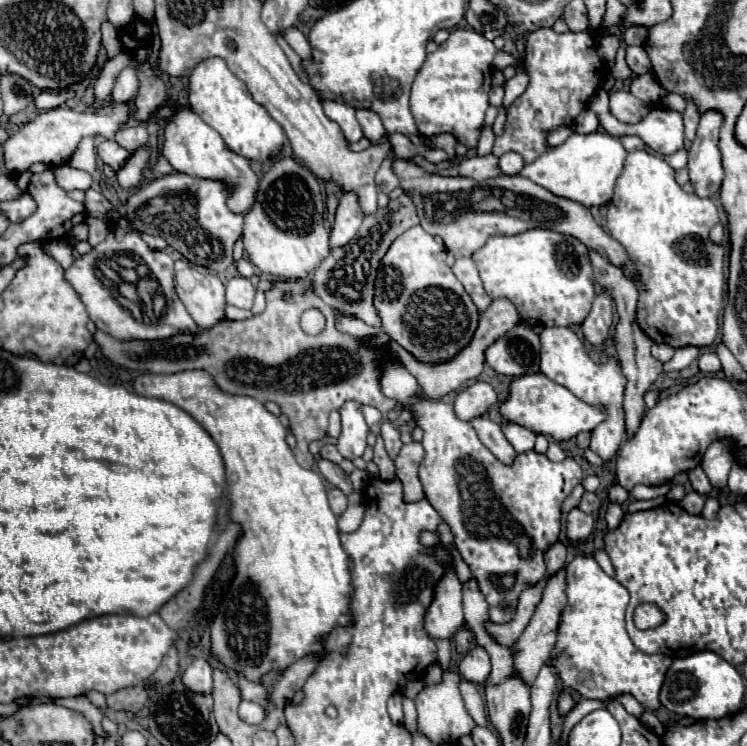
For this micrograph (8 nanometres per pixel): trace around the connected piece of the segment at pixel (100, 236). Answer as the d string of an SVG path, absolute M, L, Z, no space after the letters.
M88 217L86 221L88 221L88 225L90 225L88 243L90 243L90 245L98 245L100 241L104 241L106 235L108 235L108 231L110 231L108 223L102 221L102 219L94 219L94 217Z

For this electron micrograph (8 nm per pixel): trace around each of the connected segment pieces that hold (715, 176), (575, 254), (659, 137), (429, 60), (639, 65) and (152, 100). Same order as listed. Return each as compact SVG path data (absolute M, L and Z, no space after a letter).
M708 111L700 117L696 139L688 151L688 171L690 183L698 197L714 197L720 191L724 173L718 149L718 133L722 125L722 115Z
M532 229L514 237L492 237L488 243L472 255L478 265L480 277L484 281L484 289L492 299L508 299L516 305L522 319L536 319L544 327L570 327L582 323L590 313L592 301L596 297L592 265L588 257L588 249L568 235L560 235L548 229Z
M596 89L594 95L590 97L588 107L598 115L600 125L606 129L606 133L614 135L614 137L624 137L624 135L638 135L644 143L648 143L652 149L656 149L662 155L672 155L678 149L682 149L682 139L684 139L684 125L682 125L682 115L678 111L672 109L664 109L664 107L654 107L650 109L638 123L624 123L618 121L610 109L608 109L608 93L604 89Z
M452 29L450 37L426 57L424 67L412 83L410 111L422 137L452 133L474 149L488 109L488 91L492 87L492 59L498 53L494 43L474 29Z
M626 47L626 63L634 75L644 75L652 69L650 57L644 47Z
M144 63L144 67L140 67L140 91L134 99L138 107L134 117L146 121L152 115L152 111L156 111L166 101L168 101L168 93L164 83L154 75L154 67L150 63Z

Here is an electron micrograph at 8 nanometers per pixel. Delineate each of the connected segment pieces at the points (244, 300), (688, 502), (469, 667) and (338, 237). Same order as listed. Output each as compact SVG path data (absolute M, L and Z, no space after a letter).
M234 277L226 285L226 301L228 301L228 305L240 307L240 309L250 309L252 307L254 293L256 293L256 287L246 277Z
M690 491L684 495L684 499L678 505L682 505L682 509L686 509L692 515L700 515L700 511L704 507L704 497L698 495L696 491Z
M480 646L469 651L460 662L459 674L470 683L486 683L490 671L490 657L484 649L480 649Z
M344 193L340 197L340 205L334 215L334 223L332 223L332 231L330 231L330 247L332 249L344 247L358 233L362 219L364 219L364 215L360 211L356 195Z

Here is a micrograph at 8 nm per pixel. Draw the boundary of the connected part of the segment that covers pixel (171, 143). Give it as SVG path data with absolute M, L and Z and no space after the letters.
M178 107L178 111L172 115L164 129L164 145L162 145L162 155L170 161L174 169L180 173L200 177L200 179L212 179L220 181L226 187L230 187L228 195L228 209L238 215L246 215L254 203L256 203L256 191L258 191L258 177L250 169L250 161L228 151L224 147L224 141L220 135L208 127L196 113L192 113L186 107Z

